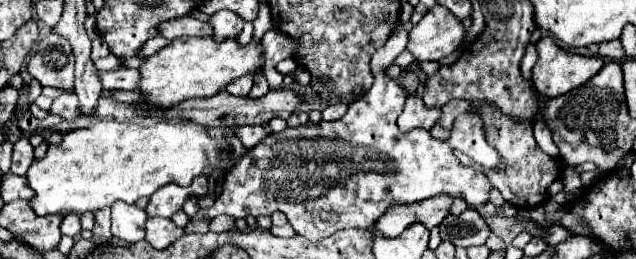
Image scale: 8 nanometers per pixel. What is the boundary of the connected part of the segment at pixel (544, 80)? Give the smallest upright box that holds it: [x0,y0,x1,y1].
[531,36,605,98]

